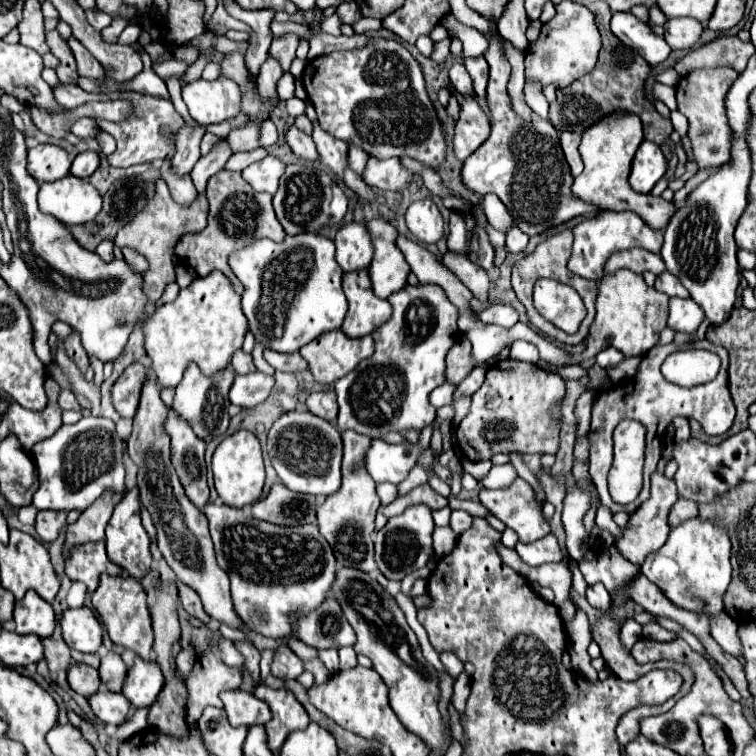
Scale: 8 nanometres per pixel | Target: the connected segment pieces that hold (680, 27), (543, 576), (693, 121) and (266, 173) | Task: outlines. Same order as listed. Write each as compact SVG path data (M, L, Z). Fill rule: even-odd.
M676 17L668 19L664 29L666 29L664 39L674 51L688 51L698 43L704 25L692 17Z
M498 545L498 553L500 553L500 557L504 559L506 565L510 565L514 571L524 575L530 583L540 583L542 587L550 587L556 595L554 605L560 609L560 615L564 619L570 621L574 617L576 609L568 599L568 593L570 593L570 587L572 587L572 569L570 569L572 559L564 559L560 563L542 565L542 567L530 567L516 555L514 549Z
M714 67L714 69L694 69L676 85L678 111L688 117L690 129L688 137L692 141L692 153L698 167L724 165L728 161L732 149L732 129L728 127L724 99L738 73L730 67Z
M268 155L266 159L262 159L262 161L252 163L250 167L246 167L242 171L242 175L252 185L252 189L266 191L266 193L272 193L274 195L276 189L278 189L280 175L284 173L284 167L286 165L278 157Z

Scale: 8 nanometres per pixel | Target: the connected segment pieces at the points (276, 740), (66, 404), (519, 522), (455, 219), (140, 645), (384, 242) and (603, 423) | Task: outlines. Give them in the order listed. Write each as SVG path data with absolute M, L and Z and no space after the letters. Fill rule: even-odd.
M260 683L254 691L254 695L258 699L262 699L270 711L272 711L272 719L268 721L266 733L268 733L268 747L276 753L284 739L288 737L290 731L294 729L306 729L310 719L306 709L298 703L298 699L294 697L292 691L288 689L270 689L264 683Z
M62 391L62 393L60 393L60 399L58 399L58 403L60 403L60 407L62 407L62 409L82 411L82 407L80 407L80 403L76 401L76 395L74 395L72 391Z
M516 479L506 489L496 489L496 491L482 489L480 491L480 501L492 515L496 515L500 521L504 521L506 527L514 529L518 533L519 541L522 541L522 543L532 543L532 541L542 539L551 532L549 523L542 517L542 509L534 501L532 487L524 479Z
M450 211L450 235L448 235L448 247L452 251L462 251L464 249L464 243L466 241L466 223L464 219L460 217L460 213L456 211Z
M102 575L98 589L92 593L92 605L96 613L100 615L110 639L116 645L122 645L126 649L136 651L142 659L150 659L152 653L152 619L146 603L146 591L140 585L140 581L132 577L112 577L112 575Z
M374 219L366 223L366 229L374 245L374 259L368 267L372 289L380 299L388 299L406 285L410 267L402 251L396 247L398 231L390 223Z
M706 338L697 343L698 349L714 351L722 359L720 373L714 381L698 385L698 387L678 387L678 385L672 385L670 381L666 381L664 375L660 373L660 365L664 363L664 359L670 353L674 353L678 349L674 343L668 343L668 345L662 345L662 347L652 347L652 351L648 351L642 357L638 373L630 379L624 379L622 381L624 385L612 385L612 387L608 387L608 391L600 391L596 395L594 405L592 405L592 425L590 425L590 433L588 433L588 441L590 441L590 459L588 459L588 463L590 463L590 477L592 477L592 481L594 481L594 485L600 493L600 505L608 507L612 513L618 513L618 511L634 513L650 497L650 475L656 471L656 463L662 457L660 451L662 451L664 429L674 417L696 419L708 435L722 435L732 427L734 403L730 399L730 393L728 393L728 351L724 347L712 345ZM624 417L642 421L642 425L646 427L646 450L643 467L644 489L636 497L636 501L632 501L628 505L618 505L618 503L614 503L610 496L608 485L606 485L606 475L608 475L613 462L614 427Z

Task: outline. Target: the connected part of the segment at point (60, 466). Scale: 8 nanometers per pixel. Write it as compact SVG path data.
M82 417L74 425L62 425L52 437L32 447L32 457L40 473L40 489L34 495L38 509L72 511L90 507L104 489L124 493L124 465L122 439L116 427L106 417Z

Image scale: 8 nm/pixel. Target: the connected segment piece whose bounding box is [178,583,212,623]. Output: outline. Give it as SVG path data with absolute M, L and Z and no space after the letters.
M178 583L178 591L180 591L180 603L182 603L182 607L184 607L192 617L200 619L202 623L210 623L210 621L212 621L212 617L206 615L204 607L202 607L202 603L200 603L200 597L198 597L198 593L196 593L194 589L188 589L184 583Z

